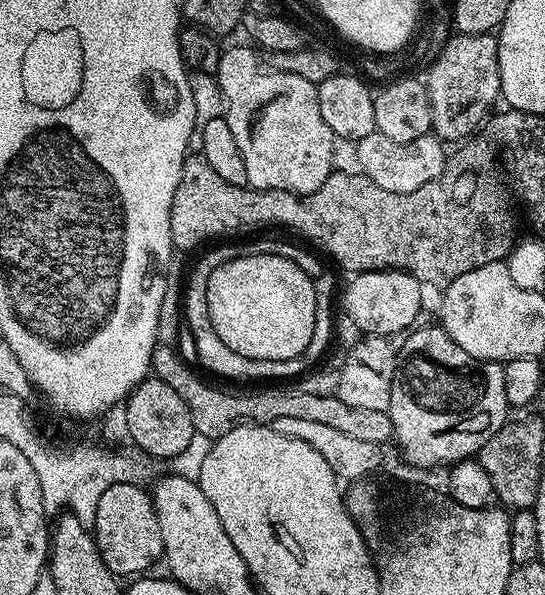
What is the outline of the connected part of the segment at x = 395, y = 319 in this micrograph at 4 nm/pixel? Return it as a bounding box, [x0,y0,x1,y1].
[342,270,424,336]

